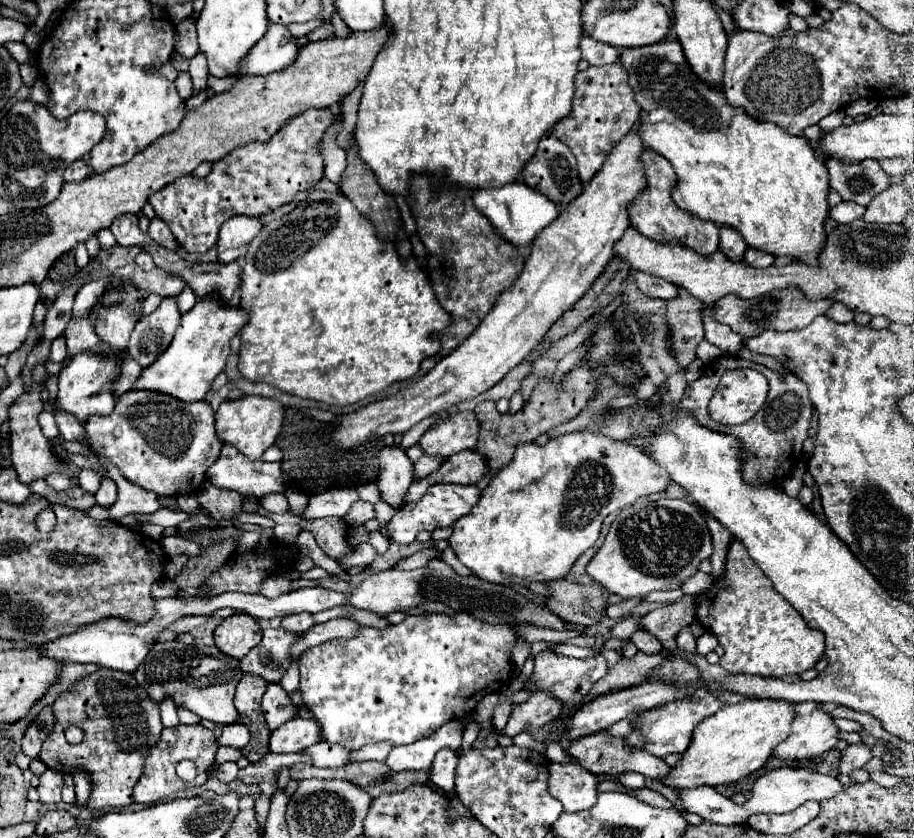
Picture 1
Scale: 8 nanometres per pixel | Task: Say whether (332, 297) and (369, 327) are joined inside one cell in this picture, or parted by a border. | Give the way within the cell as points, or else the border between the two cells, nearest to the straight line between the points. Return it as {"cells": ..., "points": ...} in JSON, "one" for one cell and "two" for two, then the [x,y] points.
{"cells":"one","points":[[363,303],[366,329]]}

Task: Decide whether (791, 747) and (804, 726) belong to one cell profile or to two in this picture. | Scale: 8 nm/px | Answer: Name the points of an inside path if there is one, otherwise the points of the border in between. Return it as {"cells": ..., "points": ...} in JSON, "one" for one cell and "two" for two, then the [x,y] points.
{"cells":"one","points":[[792,746]]}

